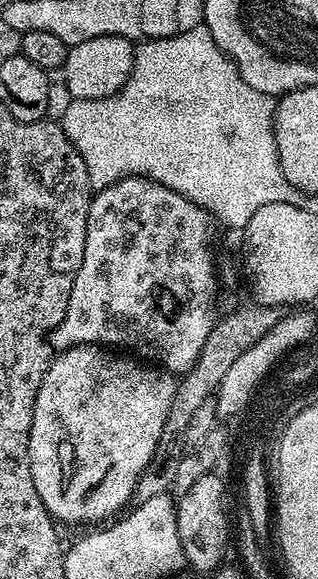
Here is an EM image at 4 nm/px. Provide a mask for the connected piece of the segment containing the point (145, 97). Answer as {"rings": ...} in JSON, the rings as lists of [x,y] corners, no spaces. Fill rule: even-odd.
{"rings":[[[202,25],[166,39],[144,40],[133,52],[133,68],[120,91],[106,99],[73,99],[59,122],[83,157],[94,188],[111,185],[126,175],[141,175],[195,201],[214,220],[243,229],[260,207],[288,203],[294,194],[279,165],[273,136],[274,106],[274,96],[251,89]]]}

